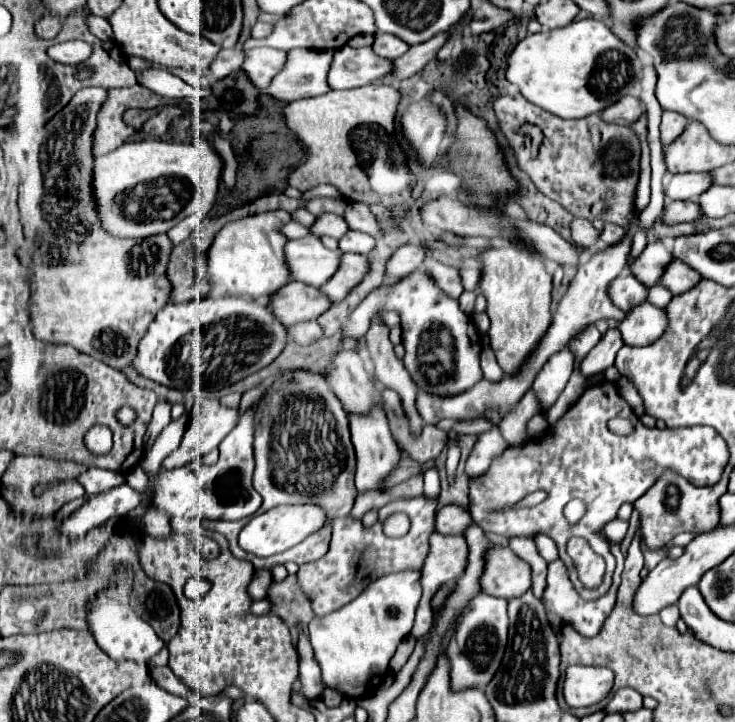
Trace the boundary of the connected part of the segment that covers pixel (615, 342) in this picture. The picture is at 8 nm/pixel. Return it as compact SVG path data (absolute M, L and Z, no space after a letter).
M611 328L607 330L601 340L597 342L597 346L587 354L587 358L581 362L581 372L585 376L595 376L599 372L603 372L605 368L613 366L615 362L615 354L619 352L619 348L623 346L623 338L619 328Z

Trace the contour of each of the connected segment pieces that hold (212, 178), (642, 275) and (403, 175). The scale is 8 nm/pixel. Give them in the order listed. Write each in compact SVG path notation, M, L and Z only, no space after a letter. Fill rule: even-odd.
M201 136L193 144L181 144L181 142L165 142L165 140L141 140L141 142L127 142L115 152L109 152L105 156L97 156L95 170L93 170L93 188L99 208L99 218L103 220L103 228L111 232L113 236L131 236L131 238L147 238L153 234L165 234L175 224L179 224L183 218L191 216L201 208L203 214L207 214L215 202L217 190L219 190L219 178L221 178L223 160L215 152L215 148ZM159 178L179 180L179 206L181 210L171 220L149 220L139 222L135 218L125 218L123 214L123 200L125 194L131 192L137 184L151 184Z
M651 240L645 246L643 254L631 264L631 272L641 284L651 288L661 282L661 276L663 276L667 264L671 264L671 260L673 260L673 254L663 246L663 242Z
M371 84L355 90L331 90L327 96L289 102L285 106L287 126L309 150L309 160L291 172L289 186L307 192L313 186L331 184L349 202L399 204L407 196L405 184L411 186L403 156L397 156L397 148L387 148L387 140L393 140L399 100L399 88Z

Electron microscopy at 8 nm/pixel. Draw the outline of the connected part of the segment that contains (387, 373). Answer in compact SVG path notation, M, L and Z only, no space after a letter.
M377 312L371 318L371 326L365 334L363 340L369 358L373 360L373 372L375 378L381 380L387 388L395 390L401 400L403 400L403 408L407 412L409 424L413 432L419 432L419 428L423 428L423 420L421 416L415 412L415 392L417 386L411 380L409 372L403 366L403 360L395 356L393 352L393 344L389 340L389 326L383 324L381 320L381 312Z

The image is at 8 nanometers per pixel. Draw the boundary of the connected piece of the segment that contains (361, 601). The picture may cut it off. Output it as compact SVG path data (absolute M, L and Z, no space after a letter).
M419 570L387 574L373 580L347 606L311 620L309 638L315 650L315 660L319 662L323 680L329 688L357 700L381 686L389 672L391 656L413 628L415 610L421 600L419 580Z

